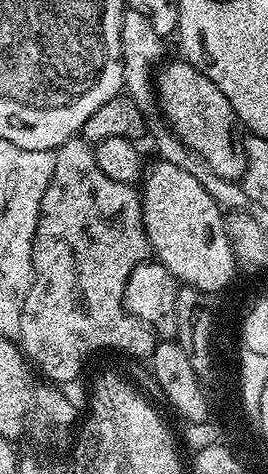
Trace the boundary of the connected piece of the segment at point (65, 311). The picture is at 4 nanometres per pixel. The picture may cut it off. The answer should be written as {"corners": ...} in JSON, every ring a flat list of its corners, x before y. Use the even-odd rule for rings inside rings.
{"corners":[[76,136,70,138,65,145,55,151,55,163,53,164,53,176,49,180,49,188,45,188,45,196,41,200,39,209,39,223,33,236,33,280,29,288,29,296,25,296,25,308,21,308,21,332,17,342,28,359,37,367,38,373,44,374,46,381,51,384,64,384,71,382,83,370,83,361,90,354,98,350,120,350,123,354,132,354,135,358,150,359,151,353,155,351,156,337,151,327,142,322,137,316,133,316,123,305,123,293,125,284,133,272,142,262,148,261,149,247,147,245,147,234,143,230,143,200,140,191,134,185,111,180,97,166,95,151,92,143]]}

